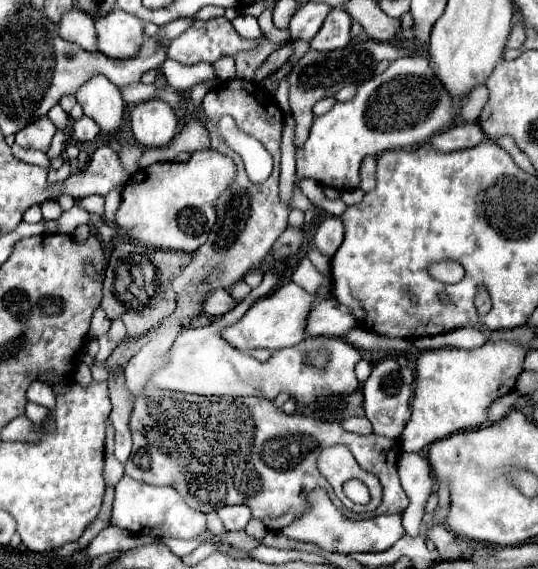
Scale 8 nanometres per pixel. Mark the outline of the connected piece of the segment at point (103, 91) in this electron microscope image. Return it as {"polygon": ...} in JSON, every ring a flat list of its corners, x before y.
{"polygon":[[95,75,75,93,85,115,95,119,103,133,117,133,123,127,123,97,119,89,103,75]]}

